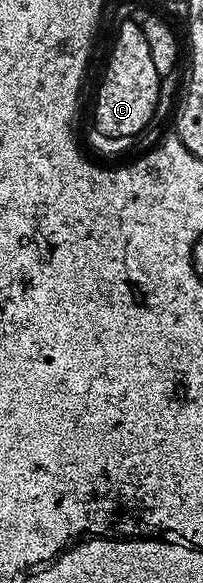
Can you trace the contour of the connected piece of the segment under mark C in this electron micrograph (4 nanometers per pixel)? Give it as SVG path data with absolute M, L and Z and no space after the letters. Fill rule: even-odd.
M127 20L115 32L103 81L95 92L95 128L111 140L138 137L152 127L161 95L159 75L143 33L142 23Z

